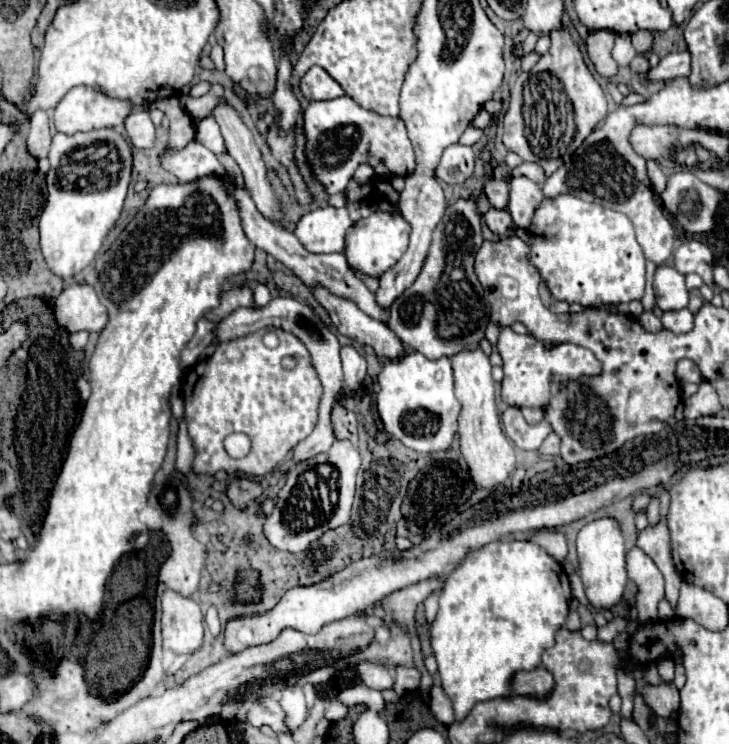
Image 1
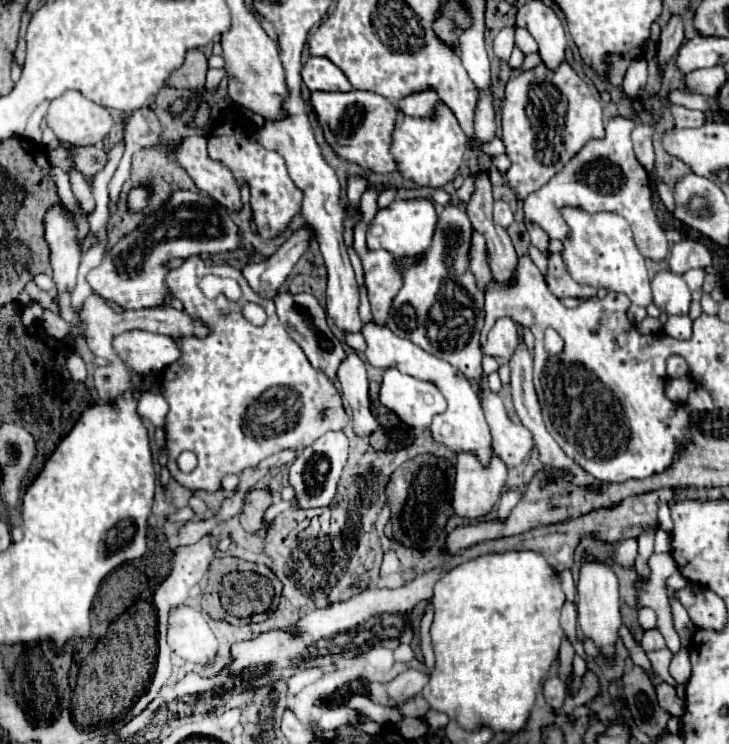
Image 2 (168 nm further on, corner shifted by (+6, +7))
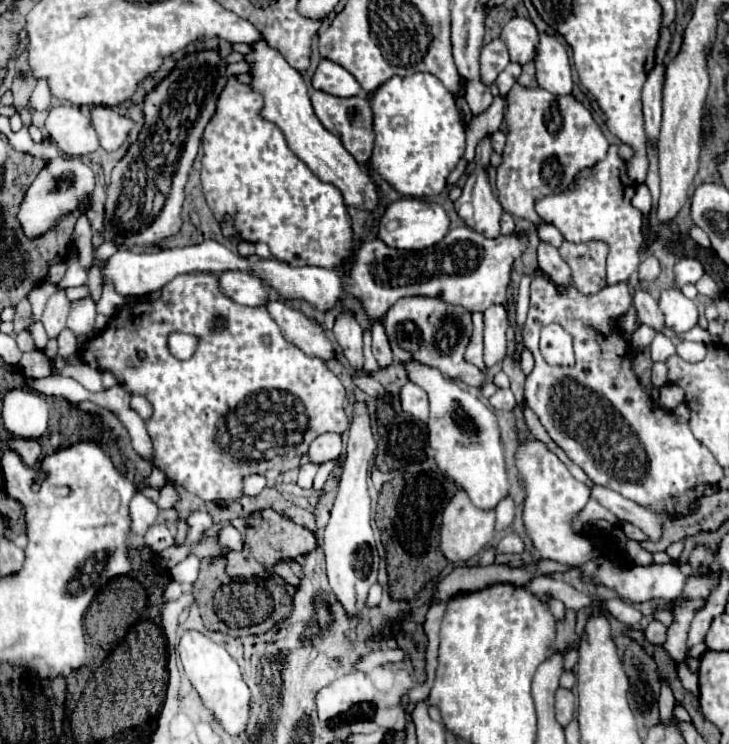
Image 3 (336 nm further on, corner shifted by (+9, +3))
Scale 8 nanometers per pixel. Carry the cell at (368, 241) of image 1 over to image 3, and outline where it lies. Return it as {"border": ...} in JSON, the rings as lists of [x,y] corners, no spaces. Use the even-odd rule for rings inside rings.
{"border":[[[403,197],[403,199],[397,199],[393,201],[381,221],[379,221],[379,239],[387,245],[387,247],[393,247],[393,249],[427,249],[435,243],[439,243],[445,233],[449,229],[449,217],[445,213],[445,209],[433,201],[425,201],[425,199],[415,199],[415,197]]]}

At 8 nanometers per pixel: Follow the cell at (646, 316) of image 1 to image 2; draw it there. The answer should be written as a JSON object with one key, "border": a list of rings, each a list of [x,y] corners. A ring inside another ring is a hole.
{"border":[[[646,317],[640,325],[638,325],[638,331],[640,333],[660,333],[660,329],[662,329],[662,323],[660,323],[660,319],[654,319],[654,317]]]}

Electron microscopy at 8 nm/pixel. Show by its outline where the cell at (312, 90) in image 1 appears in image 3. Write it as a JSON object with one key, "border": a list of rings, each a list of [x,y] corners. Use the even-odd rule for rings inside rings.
{"border":[[[329,59],[319,61],[311,83],[315,89],[325,91],[335,97],[353,97],[361,93],[361,87],[353,79],[353,75]]]}

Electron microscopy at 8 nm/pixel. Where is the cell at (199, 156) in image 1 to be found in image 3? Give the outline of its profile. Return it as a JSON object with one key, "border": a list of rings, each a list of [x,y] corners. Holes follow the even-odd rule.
{"border":[[[95,107],[93,127],[99,135],[101,147],[107,151],[113,151],[113,149],[119,149],[121,143],[127,139],[127,135],[135,127],[135,121],[109,107]]]}

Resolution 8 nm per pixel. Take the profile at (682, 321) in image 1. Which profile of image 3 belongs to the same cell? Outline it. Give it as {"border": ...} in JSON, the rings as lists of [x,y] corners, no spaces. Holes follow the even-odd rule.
{"border":[[[683,339],[683,341],[677,345],[677,355],[683,357],[685,361],[691,361],[691,363],[701,361],[701,359],[705,357],[705,345],[701,345],[701,343],[691,343],[691,341],[685,341],[685,339]]]}

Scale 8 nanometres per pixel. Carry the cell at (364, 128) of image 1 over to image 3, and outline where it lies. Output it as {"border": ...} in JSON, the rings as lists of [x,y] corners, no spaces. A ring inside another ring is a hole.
{"border":[[[311,91],[311,103],[313,103],[315,115],[323,123],[323,127],[341,139],[343,147],[355,157],[355,161],[361,167],[369,167],[371,151],[373,151],[373,143],[375,143],[373,111],[371,111],[369,99],[365,95],[363,97],[355,95],[355,97],[349,97],[349,99],[341,99],[341,97],[323,93],[323,91]]]}

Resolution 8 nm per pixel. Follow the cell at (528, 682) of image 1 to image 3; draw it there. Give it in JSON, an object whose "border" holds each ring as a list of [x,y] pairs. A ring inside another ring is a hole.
{"border":[[[557,689],[555,693],[555,713],[557,713],[557,721],[565,727],[575,713],[575,703],[573,703],[573,693],[569,689]]]}

